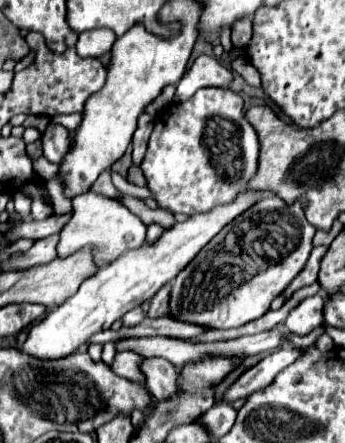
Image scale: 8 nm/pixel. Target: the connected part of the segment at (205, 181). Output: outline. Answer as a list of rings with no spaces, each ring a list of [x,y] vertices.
[[[204,87],[192,99],[184,103],[168,105],[158,117],[148,141],[146,157],[142,161],[142,173],[148,181],[148,189],[156,197],[162,209],[172,213],[208,213],[216,205],[234,201],[234,197],[248,189],[248,181],[258,167],[258,135],[246,121],[242,111],[242,97],[224,87]]]

